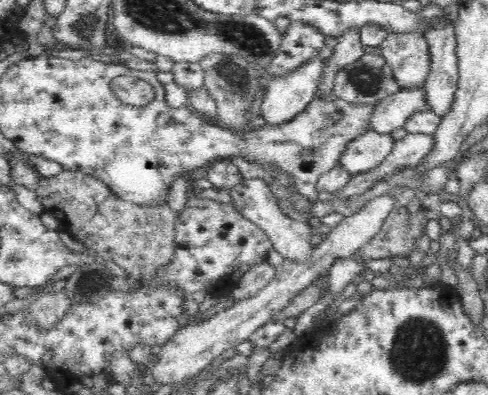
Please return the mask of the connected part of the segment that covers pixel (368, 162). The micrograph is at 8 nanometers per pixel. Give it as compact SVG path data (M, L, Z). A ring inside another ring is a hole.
M366 130L347 142L338 155L337 165L352 177L370 172L388 158L393 144L390 134L376 134Z

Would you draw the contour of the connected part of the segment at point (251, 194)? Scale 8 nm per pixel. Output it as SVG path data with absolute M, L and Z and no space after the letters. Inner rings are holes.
M248 178L242 180L236 186L230 189L232 196L232 203L245 217L252 220L252 222L260 225L270 242L272 242L273 248L281 255L292 260L302 262L306 258L310 258L312 254L312 245L310 239L312 236L310 225L308 222L296 221L290 219L290 217L284 215L282 210L278 207L278 199L270 191L268 183L263 179Z

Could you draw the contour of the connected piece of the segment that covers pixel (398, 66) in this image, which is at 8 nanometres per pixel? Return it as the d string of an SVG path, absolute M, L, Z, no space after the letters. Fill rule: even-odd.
M386 33L384 41L380 44L385 64L393 72L393 78L402 91L408 93L414 90L425 90L424 86L432 68L433 57L429 41L424 35L418 33Z

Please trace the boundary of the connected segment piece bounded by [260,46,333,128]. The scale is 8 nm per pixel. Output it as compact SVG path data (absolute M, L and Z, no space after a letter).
M322 47L317 60L298 68L295 73L278 78L268 86L260 104L264 127L277 128L293 122L296 116L304 113L312 102L322 60L328 58L332 52L332 48Z

